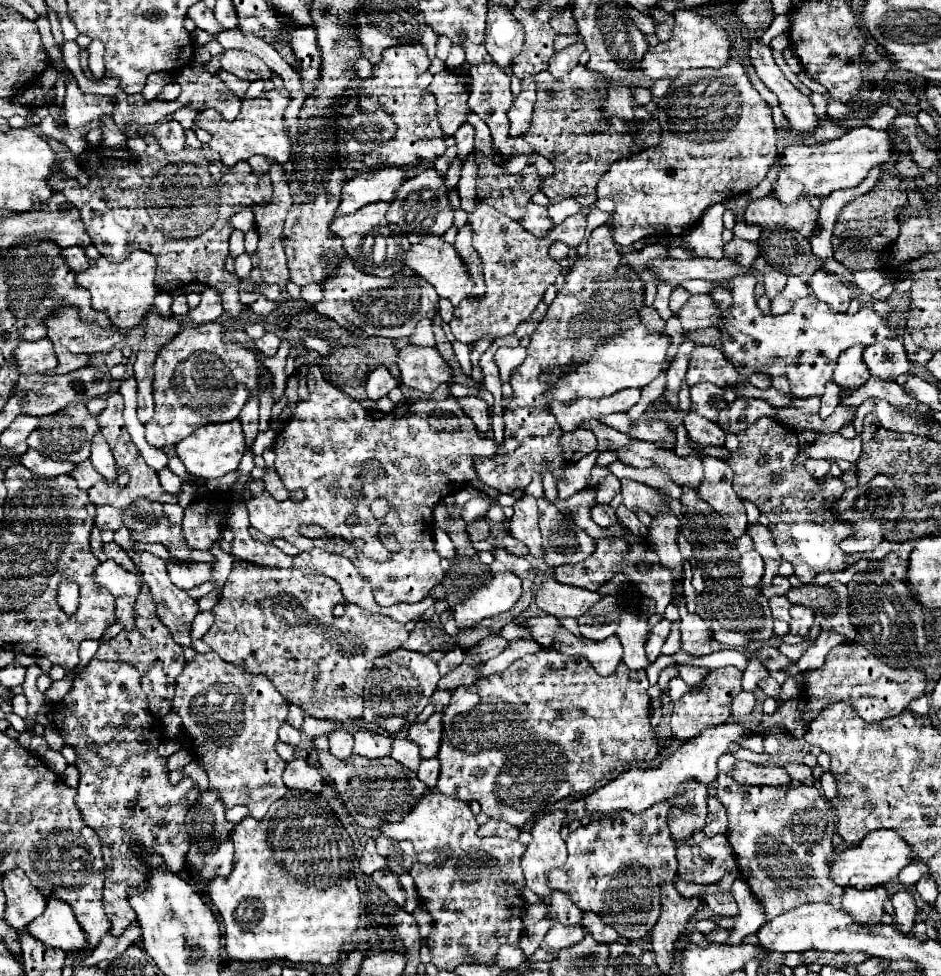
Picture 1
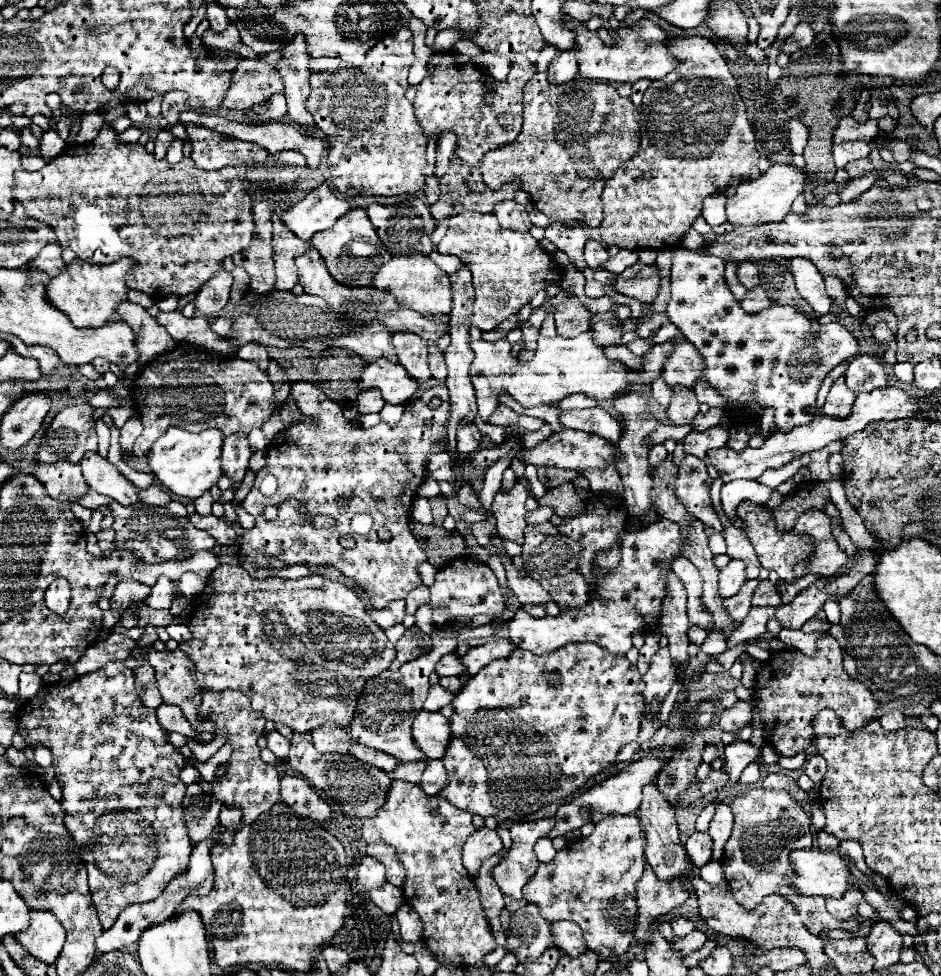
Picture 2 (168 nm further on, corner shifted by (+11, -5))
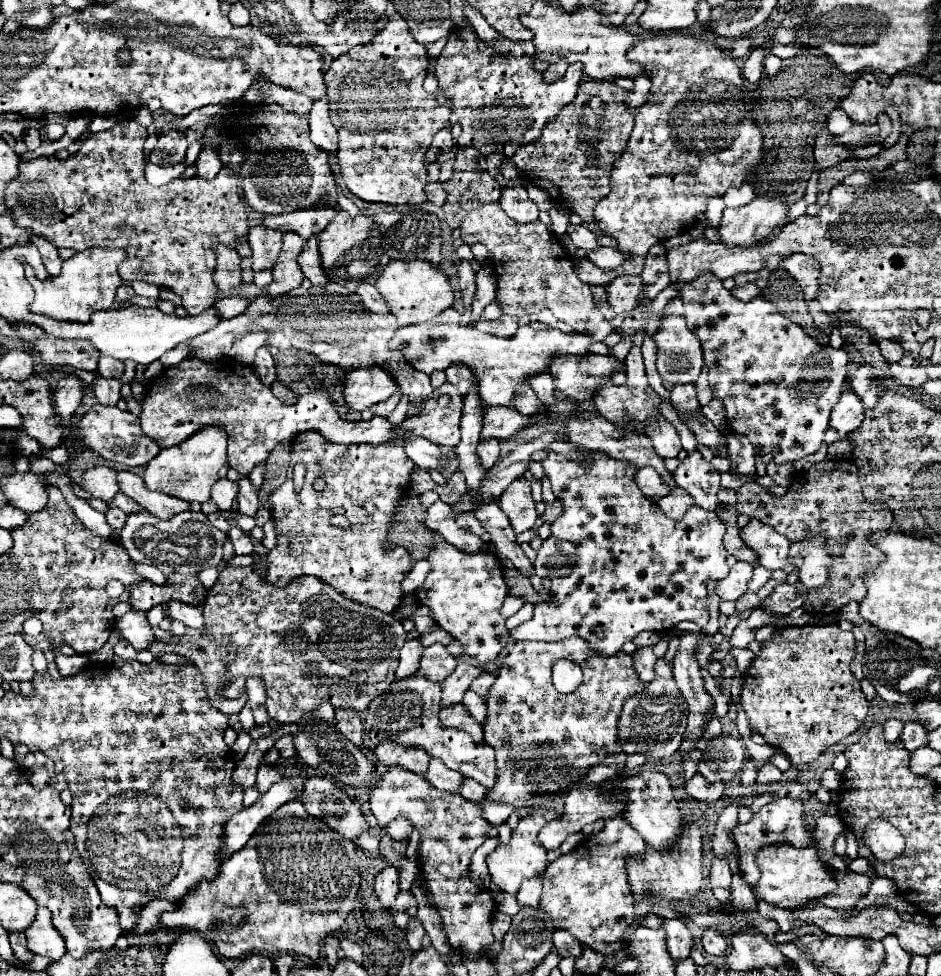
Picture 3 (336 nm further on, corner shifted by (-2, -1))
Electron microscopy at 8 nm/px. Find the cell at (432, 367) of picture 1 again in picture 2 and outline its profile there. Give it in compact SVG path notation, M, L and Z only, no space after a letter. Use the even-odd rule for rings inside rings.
M375 360L363 368L359 378L359 390L377 388L385 402L389 404L405 404L419 388L415 380L407 378L401 364L391 364L389 360Z

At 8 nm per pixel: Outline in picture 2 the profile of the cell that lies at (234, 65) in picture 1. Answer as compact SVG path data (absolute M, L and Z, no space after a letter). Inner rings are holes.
M242 58L239 70L231 80L231 88L223 98L223 106L231 110L247 110L253 104L263 104L273 94L283 92L283 80L275 64Z

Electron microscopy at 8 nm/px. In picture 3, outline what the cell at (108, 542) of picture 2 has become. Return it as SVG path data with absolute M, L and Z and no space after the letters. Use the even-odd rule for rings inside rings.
M108 508L106 520L108 520L108 524L110 524L110 528L114 532L120 532L124 528L124 524L126 524L126 514L120 508Z

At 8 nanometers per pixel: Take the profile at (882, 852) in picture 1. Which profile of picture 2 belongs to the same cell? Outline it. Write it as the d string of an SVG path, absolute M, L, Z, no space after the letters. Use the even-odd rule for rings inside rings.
M815 848L793 850L789 860L795 872L791 884L803 896L839 898L847 888L851 888L851 864L841 858L839 852L823 852Z

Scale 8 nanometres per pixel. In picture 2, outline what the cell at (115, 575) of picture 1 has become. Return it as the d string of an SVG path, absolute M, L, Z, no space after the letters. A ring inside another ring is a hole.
M123 580L113 596L111 596L111 608L113 610L119 610L121 604L123 604L123 610L133 604L133 602L141 602L141 600L147 600L149 598L149 588L143 586L143 584L135 584L135 580Z

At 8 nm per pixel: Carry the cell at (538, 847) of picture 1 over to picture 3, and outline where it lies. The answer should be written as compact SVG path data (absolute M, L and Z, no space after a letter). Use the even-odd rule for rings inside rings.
M528 814L528 816L520 818L516 830L512 832L510 844L498 844L498 848L486 858L492 882L502 892L516 896L522 880L526 880L526 878L538 878L546 870L546 866L548 866L546 848L540 848L540 840L538 840L538 832L540 832L540 828L544 824L548 824L548 820L542 814Z

